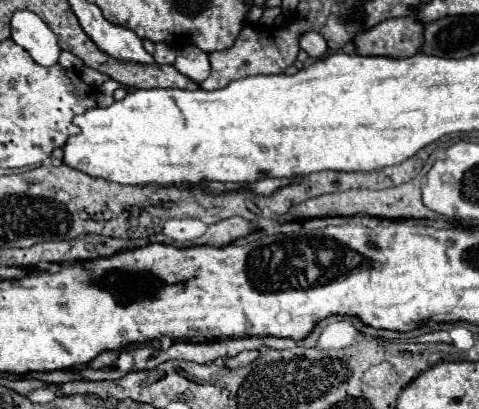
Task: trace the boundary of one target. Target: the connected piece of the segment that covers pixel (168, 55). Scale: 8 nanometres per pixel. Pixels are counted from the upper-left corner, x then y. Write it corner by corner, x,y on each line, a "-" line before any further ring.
160,42
160,44
156,44
154,60
156,60
158,64
174,64
174,60
176,60
176,52
174,52
172,46

